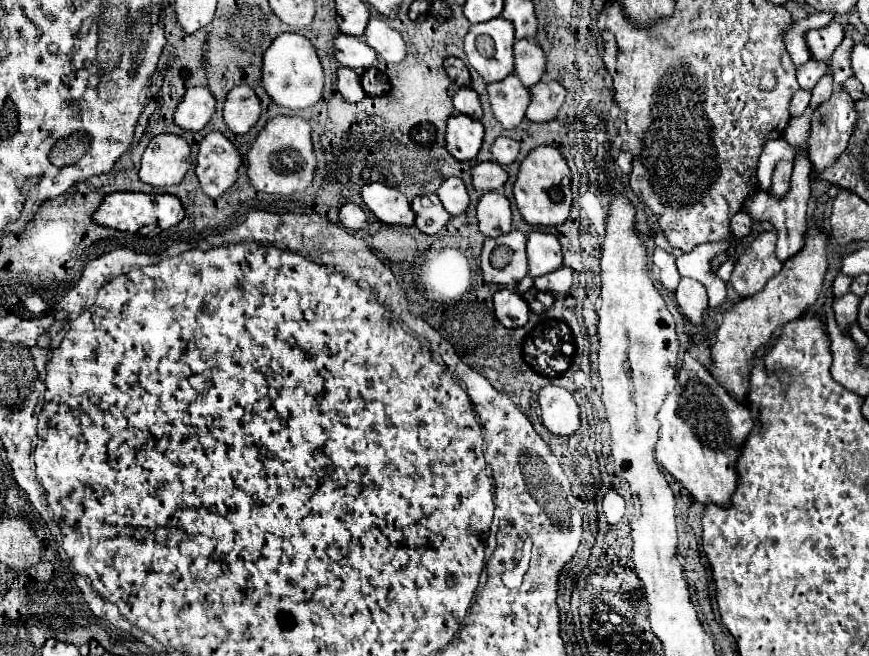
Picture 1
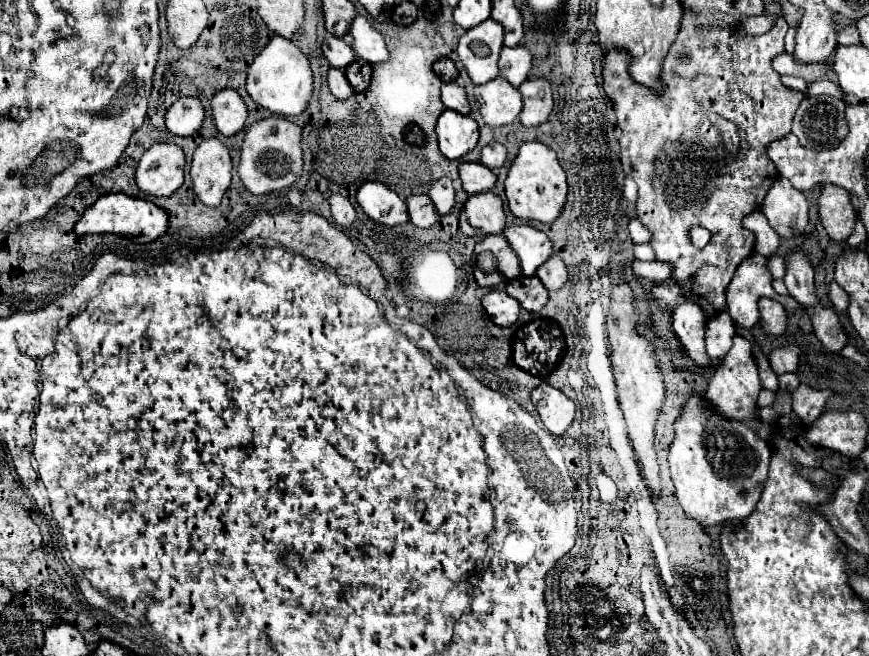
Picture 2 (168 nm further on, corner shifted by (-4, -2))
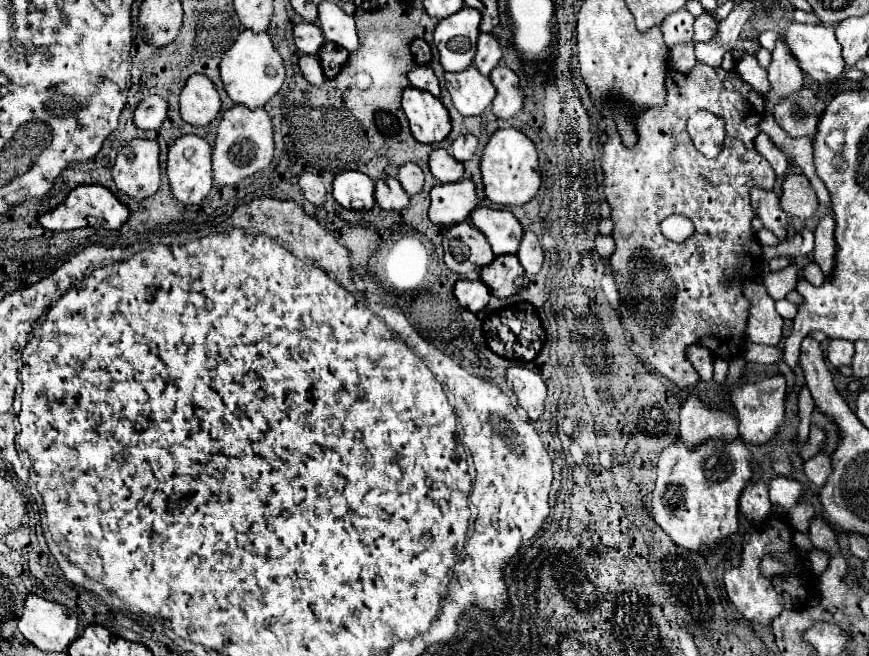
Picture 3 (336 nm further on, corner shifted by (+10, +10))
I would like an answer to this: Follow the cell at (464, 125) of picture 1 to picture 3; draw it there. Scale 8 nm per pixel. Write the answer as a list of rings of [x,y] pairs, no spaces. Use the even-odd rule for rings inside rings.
[[[408,86],[402,94],[402,110],[410,122],[412,136],[422,144],[438,144],[450,134],[450,116],[438,98]]]

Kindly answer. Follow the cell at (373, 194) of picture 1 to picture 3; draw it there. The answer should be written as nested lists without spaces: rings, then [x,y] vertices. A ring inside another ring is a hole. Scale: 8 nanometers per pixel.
[[[342,172],[332,180],[332,196],[346,210],[370,210],[376,202],[372,198],[372,180],[362,172]]]

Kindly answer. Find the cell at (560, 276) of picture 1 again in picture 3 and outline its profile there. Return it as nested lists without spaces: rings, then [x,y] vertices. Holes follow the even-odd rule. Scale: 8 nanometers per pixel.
[[[524,230],[524,236],[522,236],[522,242],[518,246],[518,252],[516,252],[520,264],[524,266],[524,270],[528,274],[538,274],[540,268],[542,268],[542,262],[544,262],[544,252],[540,248],[540,242],[536,238],[534,232],[528,232]]]

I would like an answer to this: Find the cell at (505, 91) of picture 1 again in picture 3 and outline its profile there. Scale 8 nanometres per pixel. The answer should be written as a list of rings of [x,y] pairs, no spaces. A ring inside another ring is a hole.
[[[474,66],[462,72],[444,72],[444,78],[452,104],[462,116],[482,114],[496,96],[490,78],[482,76]]]

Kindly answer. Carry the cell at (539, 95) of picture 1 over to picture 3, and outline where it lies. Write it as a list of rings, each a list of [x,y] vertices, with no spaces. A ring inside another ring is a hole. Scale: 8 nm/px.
[[[496,66],[490,72],[490,80],[496,88],[496,98],[492,100],[492,112],[506,120],[522,110],[522,90],[518,88],[518,76],[508,66]]]

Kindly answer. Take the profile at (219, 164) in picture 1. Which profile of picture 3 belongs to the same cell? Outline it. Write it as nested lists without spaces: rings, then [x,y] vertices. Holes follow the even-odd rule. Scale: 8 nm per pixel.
[[[194,134],[180,136],[168,150],[166,176],[170,182],[172,196],[182,204],[200,204],[212,188],[212,162],[210,162],[210,144]]]

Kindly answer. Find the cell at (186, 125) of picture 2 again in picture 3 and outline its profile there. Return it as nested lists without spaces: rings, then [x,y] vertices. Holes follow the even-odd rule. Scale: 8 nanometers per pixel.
[[[146,96],[134,110],[134,124],[140,130],[158,130],[168,114],[168,104],[162,96]]]

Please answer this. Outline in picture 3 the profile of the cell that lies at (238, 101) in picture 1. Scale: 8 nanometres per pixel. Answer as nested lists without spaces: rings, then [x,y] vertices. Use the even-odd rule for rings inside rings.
[[[192,74],[180,92],[180,118],[192,126],[208,126],[220,112],[220,96],[202,74]]]

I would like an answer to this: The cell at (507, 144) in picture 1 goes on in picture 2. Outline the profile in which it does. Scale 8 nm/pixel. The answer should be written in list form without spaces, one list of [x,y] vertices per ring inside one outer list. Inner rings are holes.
[[[490,142],[490,144],[482,150],[480,162],[486,164],[488,168],[500,168],[500,166],[504,166],[506,156],[508,156],[508,152],[506,152],[506,148],[504,148],[502,144],[498,144],[498,142]]]

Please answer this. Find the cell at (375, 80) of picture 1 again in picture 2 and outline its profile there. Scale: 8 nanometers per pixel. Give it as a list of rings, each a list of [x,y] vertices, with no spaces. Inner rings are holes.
[[[356,60],[346,68],[346,78],[354,92],[364,92],[372,80],[372,66],[366,60]]]

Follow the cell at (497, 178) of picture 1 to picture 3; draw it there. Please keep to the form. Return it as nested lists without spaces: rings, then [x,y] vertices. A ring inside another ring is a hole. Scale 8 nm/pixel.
[[[438,148],[438,150],[432,150],[430,156],[428,156],[428,166],[430,166],[430,172],[432,176],[438,180],[438,182],[456,182],[460,178],[464,178],[464,166],[460,162],[456,162],[446,150]]]

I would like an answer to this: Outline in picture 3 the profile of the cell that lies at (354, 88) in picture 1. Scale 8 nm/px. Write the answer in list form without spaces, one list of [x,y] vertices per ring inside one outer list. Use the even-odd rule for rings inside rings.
[[[300,56],[298,58],[298,68],[302,72],[302,76],[310,82],[310,84],[322,84],[326,78],[324,78],[324,72],[320,70],[320,60],[318,56]]]

